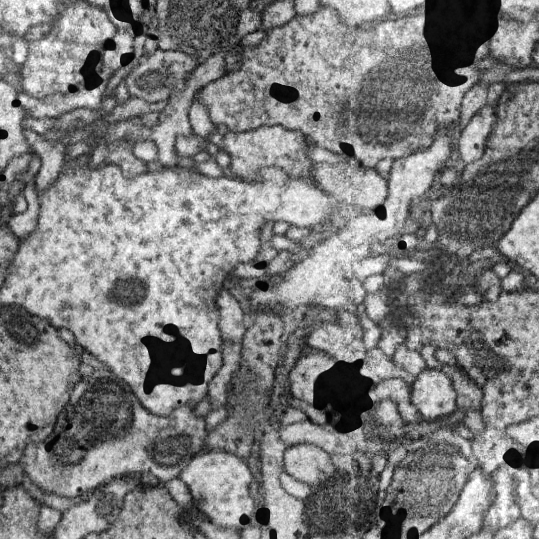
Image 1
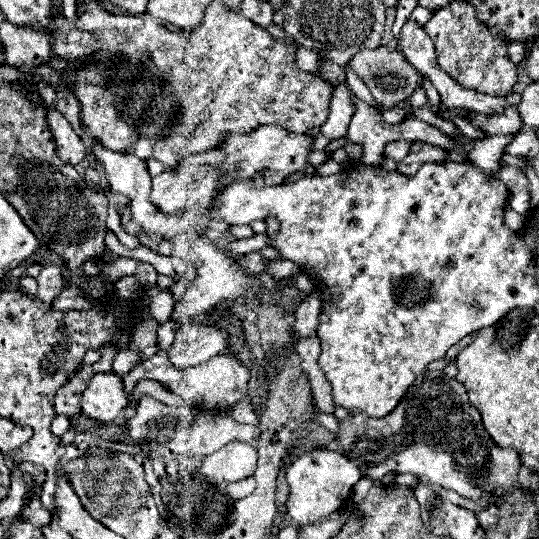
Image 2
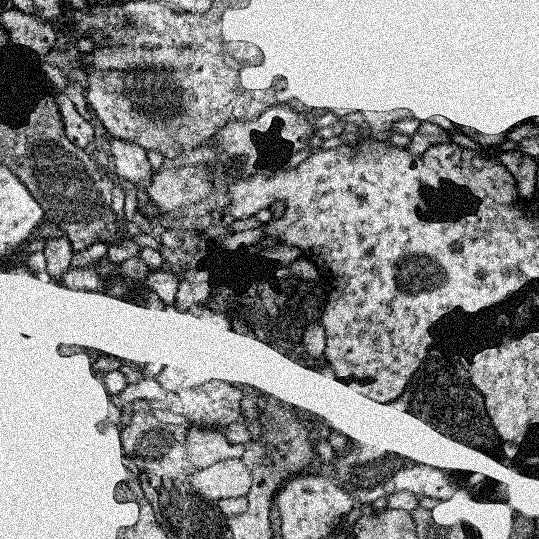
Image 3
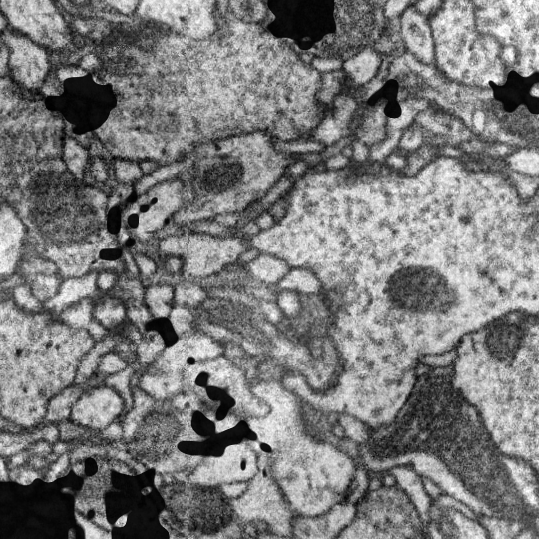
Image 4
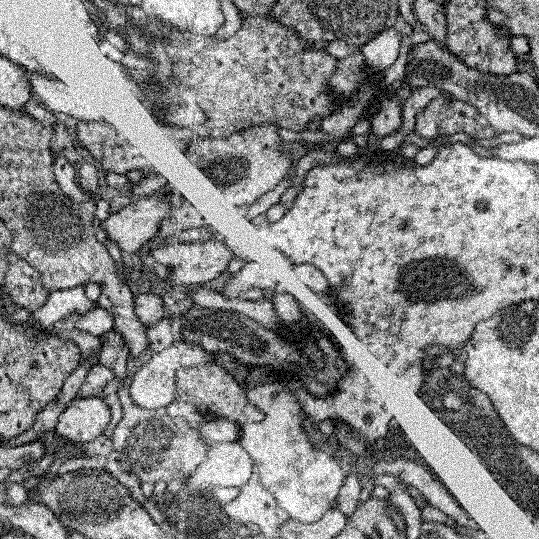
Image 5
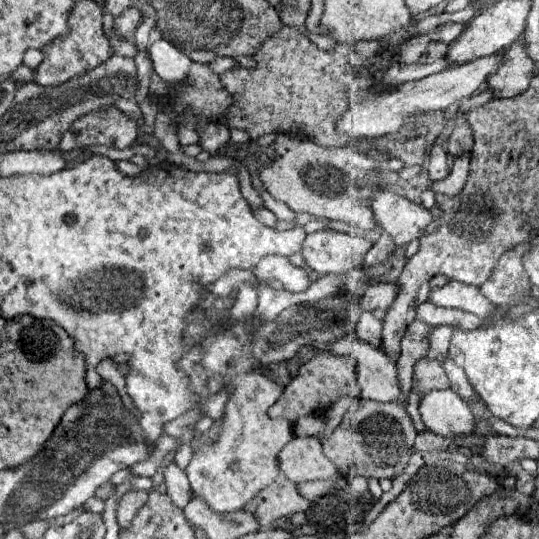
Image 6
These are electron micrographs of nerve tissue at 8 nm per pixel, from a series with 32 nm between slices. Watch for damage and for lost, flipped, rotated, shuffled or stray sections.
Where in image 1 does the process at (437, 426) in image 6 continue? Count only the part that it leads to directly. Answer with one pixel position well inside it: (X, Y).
(434, 395)

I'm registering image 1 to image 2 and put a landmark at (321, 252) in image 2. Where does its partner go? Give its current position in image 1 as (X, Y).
(217, 252)

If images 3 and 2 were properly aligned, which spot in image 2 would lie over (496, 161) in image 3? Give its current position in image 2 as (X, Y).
(492, 175)

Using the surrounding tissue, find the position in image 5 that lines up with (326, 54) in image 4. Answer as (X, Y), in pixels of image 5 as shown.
(343, 39)

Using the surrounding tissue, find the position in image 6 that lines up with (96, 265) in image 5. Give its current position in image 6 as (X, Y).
(432, 256)

